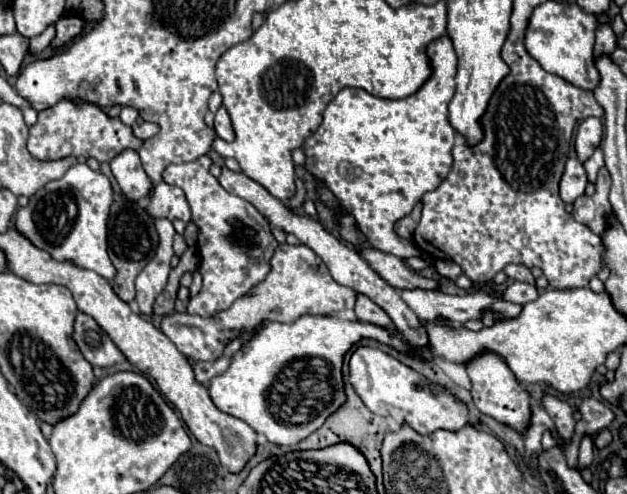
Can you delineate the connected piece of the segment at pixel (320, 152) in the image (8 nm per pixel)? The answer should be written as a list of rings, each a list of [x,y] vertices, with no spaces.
[[[444,34],[432,40],[426,48],[426,54],[430,58],[432,74],[418,92],[400,100],[384,100],[360,88],[344,88],[326,106],[322,126],[306,140],[306,146],[302,146],[306,154],[304,168],[338,198],[340,210],[344,214],[354,216],[358,230],[366,234],[366,242],[400,258],[420,256],[420,248],[412,240],[400,238],[394,232],[394,224],[396,220],[408,216],[426,192],[436,190],[440,182],[446,180],[446,174],[452,166],[452,146],[456,140],[456,130],[448,120],[448,102],[456,92],[456,54],[450,38]]]

